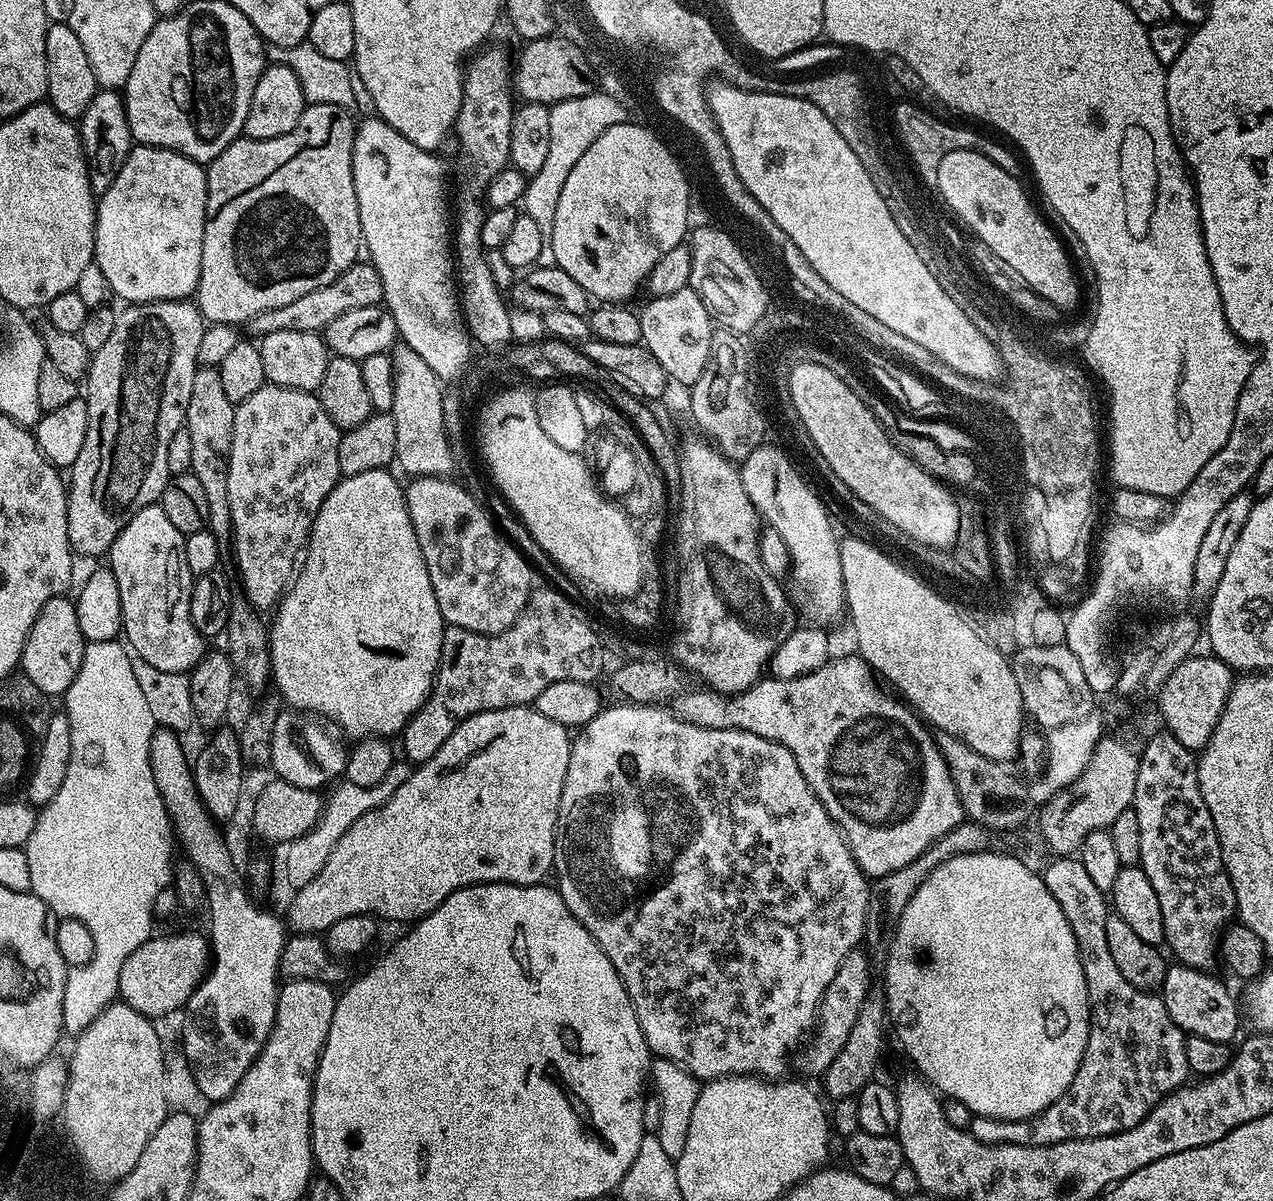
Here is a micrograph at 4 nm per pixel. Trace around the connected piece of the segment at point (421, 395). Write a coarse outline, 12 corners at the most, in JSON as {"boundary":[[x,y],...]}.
{"boundary":[[393,347],[395,463],[447,477],[454,457],[442,382]]}

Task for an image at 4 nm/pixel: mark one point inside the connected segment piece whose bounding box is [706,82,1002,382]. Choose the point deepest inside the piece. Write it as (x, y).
(790, 154)

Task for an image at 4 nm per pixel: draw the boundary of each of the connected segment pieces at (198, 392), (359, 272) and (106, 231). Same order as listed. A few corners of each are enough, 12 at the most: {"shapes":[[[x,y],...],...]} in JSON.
{"shapes":[[[219,367],[194,374],[184,423],[207,529],[232,543],[226,474],[236,405]],[[371,262],[250,321],[260,338],[274,330],[323,333],[346,310],[383,299]],[[133,147],[96,206],[94,263],[128,304],[186,300],[205,165]]]}

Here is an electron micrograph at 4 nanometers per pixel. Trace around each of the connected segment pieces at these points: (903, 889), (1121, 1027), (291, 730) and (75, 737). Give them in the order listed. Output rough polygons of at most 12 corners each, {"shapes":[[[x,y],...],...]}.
{"shapes":[[[965,822],[870,888],[864,940],[878,943],[939,864],[985,851],[989,829]],[[1075,855],[1062,906],[1090,1034],[1074,1082],[1030,1120],[973,1115],[983,1144],[1127,1132],[1190,1076],[1163,995],[1106,946],[1106,893]],[[280,710],[271,771],[323,790],[345,775],[341,733],[303,710]],[[119,639],[62,697],[70,766],[23,847],[77,920],[64,1032],[117,999],[154,936],[174,829],[158,725]]]}

